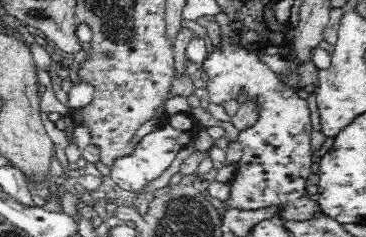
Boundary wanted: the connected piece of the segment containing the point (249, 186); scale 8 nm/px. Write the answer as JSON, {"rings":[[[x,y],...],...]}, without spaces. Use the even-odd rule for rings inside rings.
{"rings":[[[223,37],[221,45],[215,47],[202,62],[202,69],[209,75],[208,90],[209,102],[223,105],[223,102],[233,98],[239,98],[239,94],[245,94],[250,100],[256,100],[259,105],[258,122],[247,130],[241,130],[237,142],[242,147],[243,156],[238,162],[238,174],[231,184],[231,199],[223,202],[226,207],[241,210],[257,210],[258,208],[269,208],[269,206],[280,206],[282,208],[277,216],[282,219],[295,221],[306,221],[323,213],[315,197],[306,192],[306,181],[312,174],[313,148],[311,147],[312,126],[310,111],[307,101],[299,98],[297,87],[285,85],[276,70],[271,70],[267,64],[261,62],[255,51],[250,51],[240,42],[235,43],[231,37]]]}

